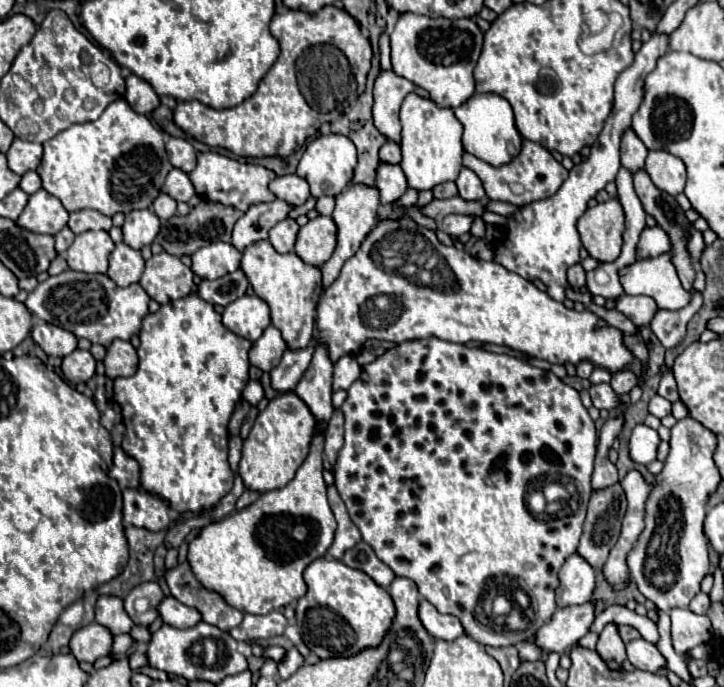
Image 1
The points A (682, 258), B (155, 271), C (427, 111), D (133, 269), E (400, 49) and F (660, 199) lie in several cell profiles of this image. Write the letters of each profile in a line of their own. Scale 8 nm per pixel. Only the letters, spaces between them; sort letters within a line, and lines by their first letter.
A F
B
C
D
E

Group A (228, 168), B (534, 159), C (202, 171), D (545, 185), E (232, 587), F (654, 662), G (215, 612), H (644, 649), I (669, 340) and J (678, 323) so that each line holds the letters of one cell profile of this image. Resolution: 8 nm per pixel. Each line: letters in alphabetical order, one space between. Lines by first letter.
A C
B D
E
F H
G
I J

